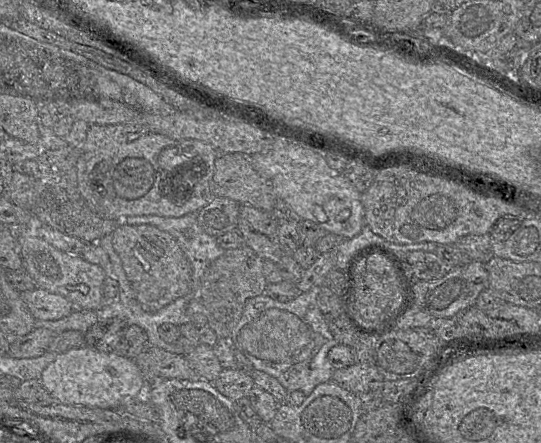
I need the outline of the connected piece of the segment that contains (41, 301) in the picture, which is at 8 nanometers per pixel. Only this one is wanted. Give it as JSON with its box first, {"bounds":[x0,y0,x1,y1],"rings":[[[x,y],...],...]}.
{"bounds":[20,287,75,320],"rings":[[[38,287],[20,292],[20,296],[37,320],[59,320],[75,310],[75,307],[63,296]]]}

